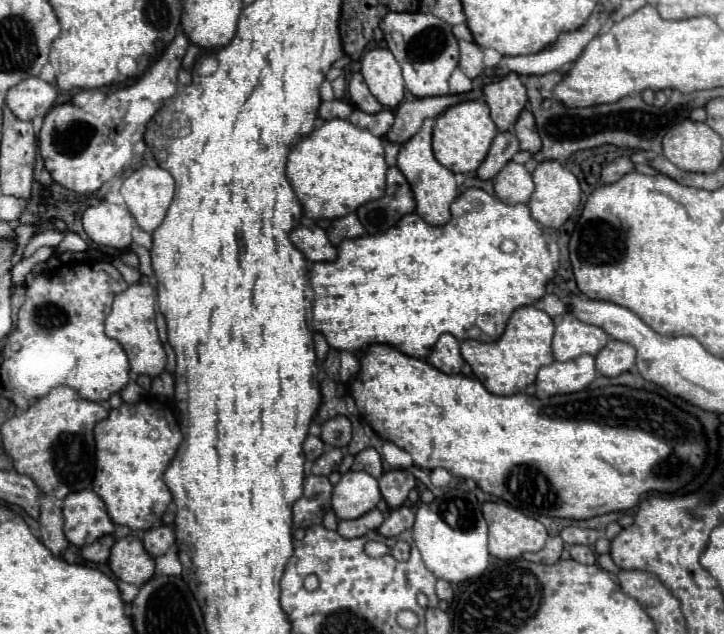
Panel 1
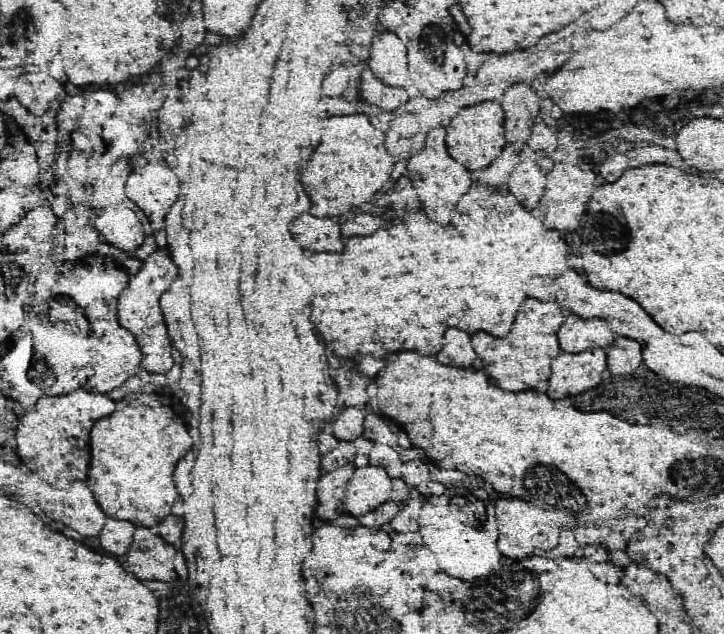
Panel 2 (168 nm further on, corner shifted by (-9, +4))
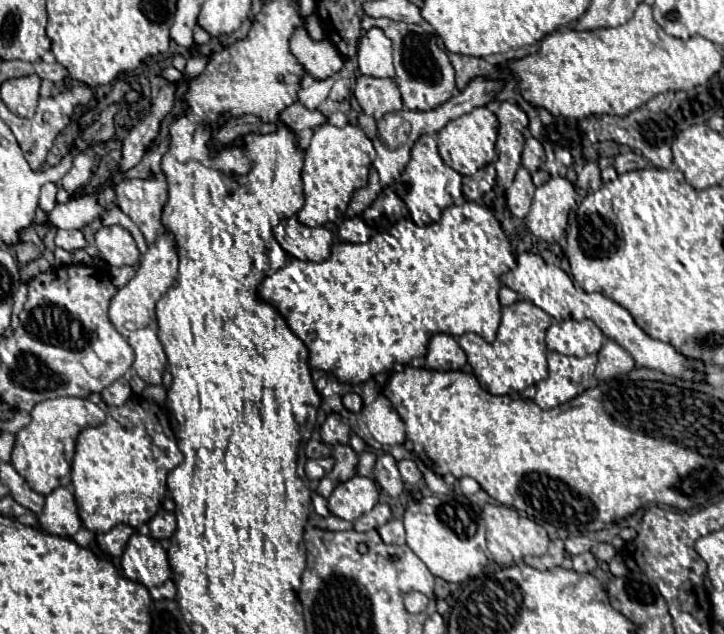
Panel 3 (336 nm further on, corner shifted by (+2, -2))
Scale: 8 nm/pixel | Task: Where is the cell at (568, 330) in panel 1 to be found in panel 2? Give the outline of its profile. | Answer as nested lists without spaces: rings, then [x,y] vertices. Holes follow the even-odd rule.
[[[569,315],[557,333],[561,349],[567,353],[581,353],[587,349],[607,349],[615,341],[615,331],[605,319],[581,319]]]

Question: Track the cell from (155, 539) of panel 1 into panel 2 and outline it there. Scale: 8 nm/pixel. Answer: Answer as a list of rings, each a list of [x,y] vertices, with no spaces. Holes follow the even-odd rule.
[[[169,515],[165,517],[161,523],[159,523],[159,535],[163,537],[163,541],[167,541],[169,545],[173,545],[179,535],[183,531],[183,519],[181,517],[175,517],[175,515]]]

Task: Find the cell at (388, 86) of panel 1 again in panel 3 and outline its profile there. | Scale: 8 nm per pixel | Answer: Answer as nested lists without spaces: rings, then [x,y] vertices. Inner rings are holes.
[[[378,27],[368,29],[358,43],[358,69],[370,77],[394,77],[392,41]]]

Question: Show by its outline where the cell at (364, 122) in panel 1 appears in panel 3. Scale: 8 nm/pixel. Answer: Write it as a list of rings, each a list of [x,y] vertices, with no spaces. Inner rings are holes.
[[[360,113],[358,121],[360,121],[362,131],[368,135],[368,139],[374,139],[376,137],[376,121],[372,117],[368,117],[366,113]]]

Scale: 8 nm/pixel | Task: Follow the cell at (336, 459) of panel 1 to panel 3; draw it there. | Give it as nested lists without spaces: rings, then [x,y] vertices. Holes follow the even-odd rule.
[[[328,457],[328,459],[312,459],[312,461],[306,463],[306,475],[310,479],[322,479],[332,467],[334,467],[332,457]]]

